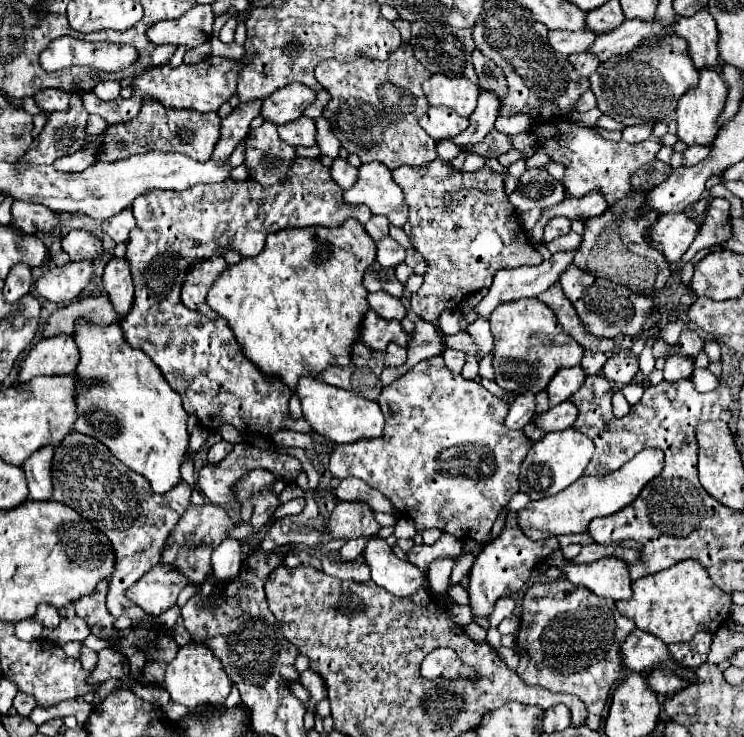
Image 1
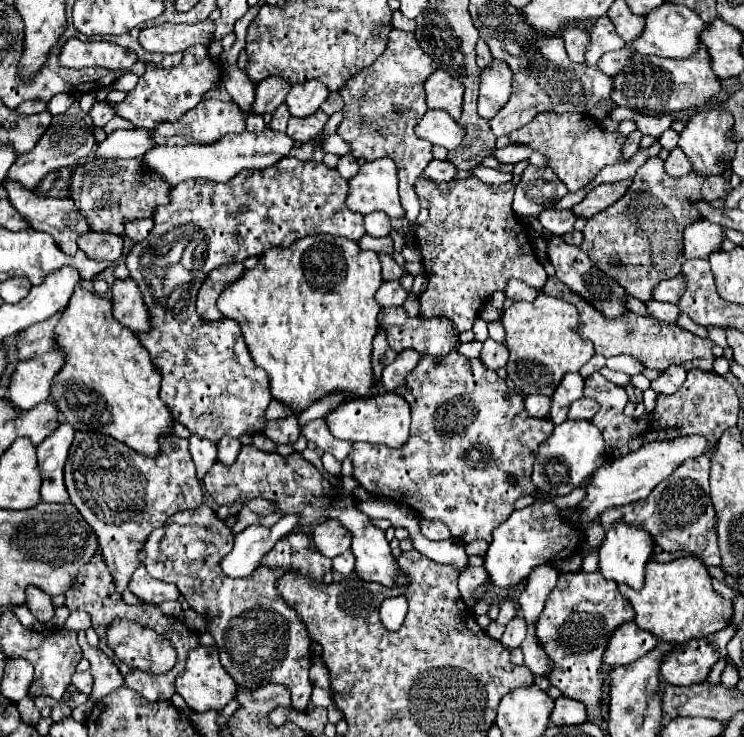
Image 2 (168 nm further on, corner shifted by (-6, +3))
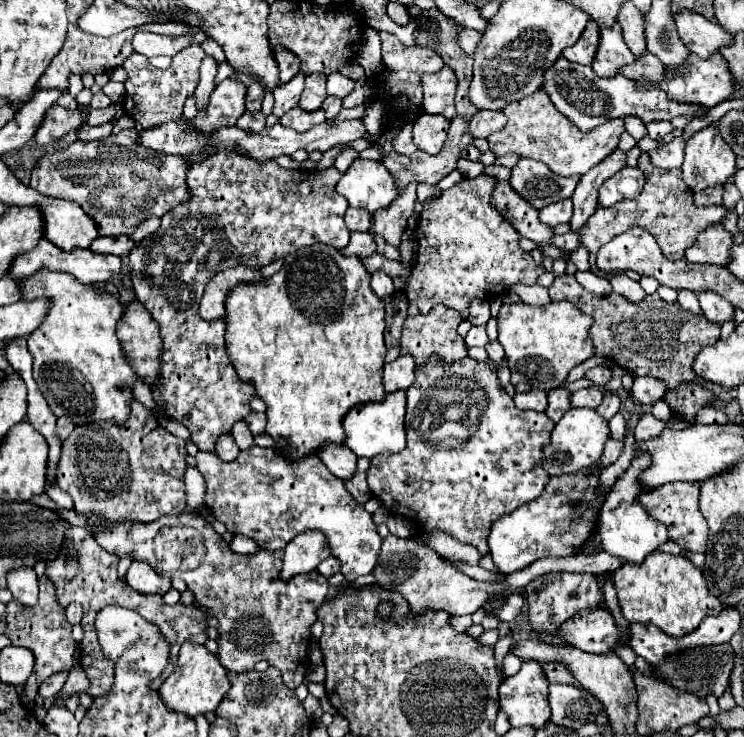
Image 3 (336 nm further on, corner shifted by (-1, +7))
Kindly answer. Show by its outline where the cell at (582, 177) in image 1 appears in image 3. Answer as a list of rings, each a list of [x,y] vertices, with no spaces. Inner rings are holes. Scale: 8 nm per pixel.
[[[536,91],[520,101],[506,105],[504,109],[508,123],[502,131],[496,131],[488,137],[490,149],[502,157],[506,153],[518,153],[520,157],[530,157],[548,165],[560,177],[584,175],[588,169],[598,165],[606,155],[610,155],[618,147],[618,137],[624,131],[622,119],[610,119],[608,123],[584,133],[580,131],[566,115],[562,115],[544,91]]]

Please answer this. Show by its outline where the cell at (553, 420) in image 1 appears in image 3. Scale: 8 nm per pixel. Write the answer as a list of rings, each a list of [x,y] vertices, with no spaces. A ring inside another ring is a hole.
[[[578,389],[576,393],[572,393],[572,407],[590,407],[590,409],[596,409],[598,403],[602,403],[602,397],[604,397],[604,391],[600,389]]]

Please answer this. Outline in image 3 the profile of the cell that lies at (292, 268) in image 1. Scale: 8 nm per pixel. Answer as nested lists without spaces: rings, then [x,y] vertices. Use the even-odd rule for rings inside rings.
[[[314,243],[310,247],[302,247],[296,253],[286,255],[284,265],[278,273],[274,273],[272,277],[258,281],[258,283],[236,285],[230,291],[230,295],[226,297],[226,347],[228,347],[228,355],[230,355],[236,371],[238,371],[238,377],[252,381],[256,385],[256,395],[268,403],[266,405],[266,417],[268,417],[266,433],[284,445],[286,455],[302,457],[302,455],[316,453],[316,449],[320,445],[324,445],[326,441],[344,443],[342,417],[346,415],[346,411],[358,403],[382,401],[386,397],[384,385],[382,385],[382,365],[384,365],[384,353],[386,353],[384,337],[382,337],[382,333],[384,333],[384,305],[386,303],[370,289],[370,273],[364,269],[362,261],[354,255],[346,257],[338,249],[324,245],[324,243]]]

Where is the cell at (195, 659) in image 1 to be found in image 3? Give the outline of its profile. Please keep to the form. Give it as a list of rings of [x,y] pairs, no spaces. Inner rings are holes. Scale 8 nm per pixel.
[[[184,643],[178,655],[178,667],[176,671],[162,683],[160,697],[164,703],[170,705],[170,709],[184,713],[184,715],[204,715],[208,711],[216,711],[220,701],[230,689],[230,681],[226,675],[226,669],[218,663],[218,657],[212,655],[204,645],[198,643]]]

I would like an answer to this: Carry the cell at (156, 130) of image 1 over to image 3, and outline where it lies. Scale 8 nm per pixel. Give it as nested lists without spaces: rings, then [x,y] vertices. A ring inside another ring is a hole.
[[[232,75],[216,85],[210,95],[208,105],[196,113],[194,119],[186,119],[188,127],[194,131],[216,131],[218,127],[232,127],[236,125],[238,117],[246,111],[244,107],[246,87]]]

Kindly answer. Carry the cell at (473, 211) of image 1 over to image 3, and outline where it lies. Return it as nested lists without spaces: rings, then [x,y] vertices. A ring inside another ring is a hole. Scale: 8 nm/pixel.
[[[478,175],[474,179],[464,177],[454,187],[442,191],[440,197],[424,201],[424,211],[420,213],[420,223],[414,231],[418,257],[404,289],[408,301],[414,303],[422,315],[426,315],[434,305],[442,303],[454,309],[462,319],[468,319],[468,307],[472,299],[492,301],[508,291],[508,287],[514,283],[534,285],[538,275],[544,273],[544,267],[536,265],[528,251],[520,249],[518,231],[514,231],[512,225],[498,213],[498,209],[492,207],[490,197],[494,193],[494,185],[496,181],[492,175]]]

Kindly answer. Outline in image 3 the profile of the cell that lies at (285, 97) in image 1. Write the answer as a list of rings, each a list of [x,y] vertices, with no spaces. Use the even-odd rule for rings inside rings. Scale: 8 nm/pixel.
[[[310,75],[306,77],[304,91],[300,95],[298,107],[304,111],[316,111],[322,107],[322,101],[326,99],[326,75]]]

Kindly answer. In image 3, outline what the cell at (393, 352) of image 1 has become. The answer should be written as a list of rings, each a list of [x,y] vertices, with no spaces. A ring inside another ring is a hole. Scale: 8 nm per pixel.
[[[400,355],[396,361],[384,365],[382,383],[386,387],[386,393],[408,389],[414,383],[414,369],[416,363],[410,355]]]

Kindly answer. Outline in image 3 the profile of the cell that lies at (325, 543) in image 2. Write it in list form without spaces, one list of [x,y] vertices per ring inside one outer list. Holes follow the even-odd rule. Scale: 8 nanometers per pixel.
[[[306,531],[296,535],[284,549],[284,567],[280,571],[282,579],[290,579],[298,573],[308,573],[318,567],[326,557],[330,557],[330,545],[322,531]]]

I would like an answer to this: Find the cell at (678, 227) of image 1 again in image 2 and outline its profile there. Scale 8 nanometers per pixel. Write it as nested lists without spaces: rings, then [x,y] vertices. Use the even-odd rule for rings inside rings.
[[[707,221],[691,223],[685,229],[685,259],[709,259],[711,253],[719,251],[723,243],[723,227]]]

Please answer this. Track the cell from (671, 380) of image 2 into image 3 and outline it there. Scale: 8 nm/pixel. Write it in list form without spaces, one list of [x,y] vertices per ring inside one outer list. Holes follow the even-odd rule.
[[[636,377],[634,387],[632,387],[632,395],[636,401],[640,401],[642,405],[652,405],[658,399],[664,397],[664,393],[668,391],[668,383],[664,379],[656,379],[656,377]]]

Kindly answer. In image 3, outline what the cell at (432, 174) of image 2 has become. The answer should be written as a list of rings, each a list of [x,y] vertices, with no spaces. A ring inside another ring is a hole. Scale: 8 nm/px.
[[[410,183],[402,189],[400,197],[386,207],[386,211],[376,211],[374,215],[374,231],[378,235],[386,235],[386,241],[394,247],[400,247],[400,237],[404,233],[408,217],[414,213],[416,203],[416,187],[418,183]]]

